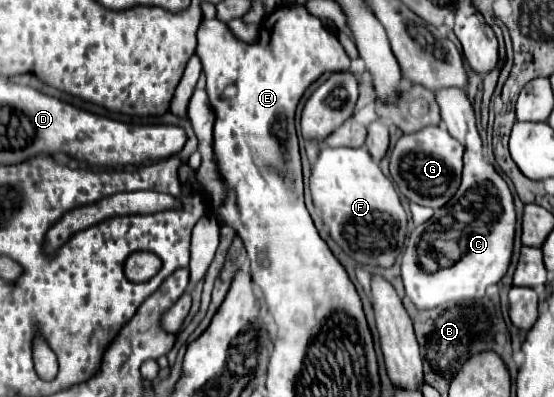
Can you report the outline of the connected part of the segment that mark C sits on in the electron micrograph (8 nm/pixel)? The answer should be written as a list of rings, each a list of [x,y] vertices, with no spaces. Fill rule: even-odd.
[[[459,88],[435,90],[435,100],[449,134],[465,146],[465,166],[463,182],[451,202],[435,210],[433,218],[417,226],[405,242],[401,258],[403,286],[405,294],[417,310],[439,307],[447,310],[483,298],[487,286],[497,284],[505,276],[511,262],[515,238],[513,196],[505,180],[481,154],[481,136],[477,132],[475,114],[465,92]],[[427,244],[431,246],[431,250],[427,250]]]

